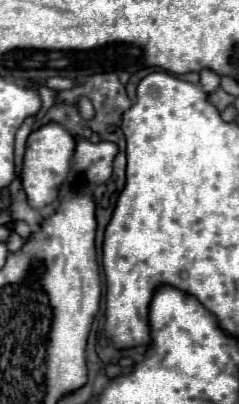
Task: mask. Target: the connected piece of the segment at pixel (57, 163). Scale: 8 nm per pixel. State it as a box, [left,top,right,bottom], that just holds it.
[22,123,74,209]

